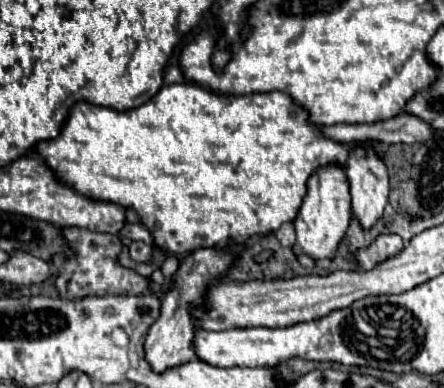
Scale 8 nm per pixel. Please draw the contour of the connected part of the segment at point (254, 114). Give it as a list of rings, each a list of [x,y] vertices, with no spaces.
[[[168,84],[162,86],[160,92],[146,104],[132,108],[132,110],[112,110],[112,108],[104,108],[104,106],[96,106],[90,102],[76,102],[72,104],[66,122],[62,124],[62,130],[56,138],[52,140],[42,140],[36,144],[34,152],[44,160],[44,164],[54,172],[56,180],[68,188],[72,188],[74,192],[92,198],[92,200],[100,200],[100,202],[112,202],[118,204],[122,208],[134,208],[136,214],[140,216],[140,222],[152,232],[154,244],[162,250],[170,250],[172,254],[178,254],[180,258],[204,248],[204,246],[242,246],[250,236],[254,234],[268,234],[268,232],[276,232],[280,228],[282,222],[292,222],[298,214],[298,208],[302,204],[302,198],[306,196],[306,180],[312,174],[312,170],[316,170],[318,166],[326,166],[326,164],[346,164],[348,152],[350,152],[350,144],[338,144],[332,142],[328,138],[322,136],[320,128],[308,122],[308,114],[296,106],[292,102],[292,98],[288,94],[282,92],[264,92],[264,94],[242,94],[242,96],[226,96],[226,94],[216,94],[216,92],[208,92],[202,90],[202,86],[198,84]]]

